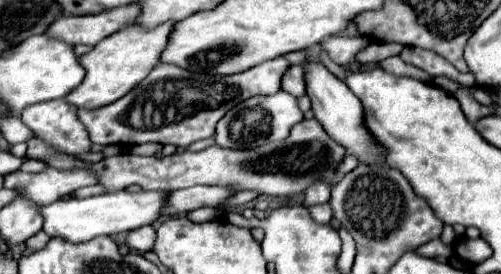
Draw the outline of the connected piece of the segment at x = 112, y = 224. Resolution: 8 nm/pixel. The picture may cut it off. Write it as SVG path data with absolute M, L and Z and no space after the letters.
M119 190L93 198L63 198L59 202L41 208L45 218L43 230L53 238L63 236L65 240L71 242L85 242L95 236L113 236L119 232L129 232L131 228L139 228L159 220L161 210L165 208L163 204L167 204L167 196L169 192L159 192L159 190L157 192Z

